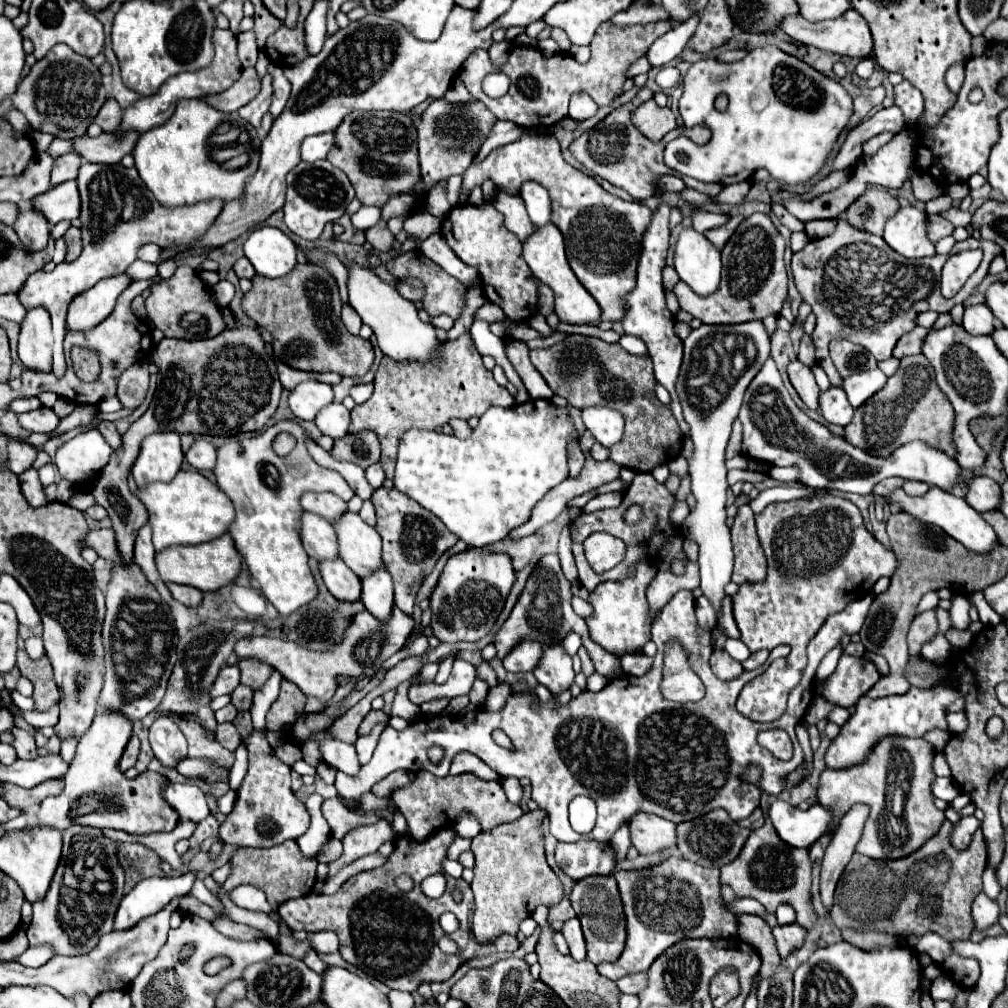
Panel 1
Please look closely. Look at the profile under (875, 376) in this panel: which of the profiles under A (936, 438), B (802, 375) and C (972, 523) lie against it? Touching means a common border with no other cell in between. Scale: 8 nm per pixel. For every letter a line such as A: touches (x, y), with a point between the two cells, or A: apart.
A: touches (872, 394)
B: apart
C: apart

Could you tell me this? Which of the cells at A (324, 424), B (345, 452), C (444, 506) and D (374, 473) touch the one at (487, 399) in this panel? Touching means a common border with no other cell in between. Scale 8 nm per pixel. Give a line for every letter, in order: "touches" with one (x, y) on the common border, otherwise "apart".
A: touches (350, 422)
B: touches (376, 437)
C: touches (399, 443)
D: touches (382, 469)

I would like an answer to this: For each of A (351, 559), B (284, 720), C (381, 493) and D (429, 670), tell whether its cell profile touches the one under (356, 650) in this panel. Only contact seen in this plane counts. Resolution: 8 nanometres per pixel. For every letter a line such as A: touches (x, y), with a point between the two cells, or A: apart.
A: apart
B: touches (296, 685)
C: touches (402, 610)
D: apart

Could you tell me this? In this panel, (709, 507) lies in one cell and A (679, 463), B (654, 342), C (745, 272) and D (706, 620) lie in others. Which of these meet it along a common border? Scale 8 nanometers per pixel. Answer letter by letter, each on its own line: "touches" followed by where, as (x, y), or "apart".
A: touches (688, 468)
B: touches (677, 391)
C: touches (732, 324)
D: touches (710, 604)

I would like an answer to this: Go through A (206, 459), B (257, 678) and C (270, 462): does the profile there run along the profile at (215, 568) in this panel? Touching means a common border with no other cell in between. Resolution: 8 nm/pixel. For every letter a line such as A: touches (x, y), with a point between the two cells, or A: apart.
A: apart
B: apart
C: touches (236, 547)

